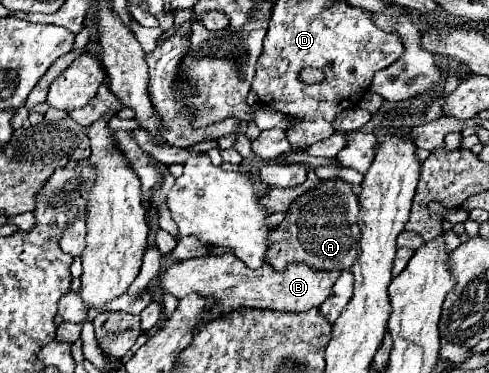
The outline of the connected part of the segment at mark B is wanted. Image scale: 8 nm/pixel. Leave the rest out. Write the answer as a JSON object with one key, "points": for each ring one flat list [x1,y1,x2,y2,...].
{"points":[[225,253,219,257,207,255,171,265,167,273,159,279,159,291,167,291,177,299,183,299,189,293,213,295,217,299,213,311,219,313,229,313,241,307,301,313,317,309,323,301,327,301,333,295,333,283,339,275,341,271,319,271,305,263,289,263,283,271,275,271,269,263,261,265,259,269,251,269,233,253]]}

